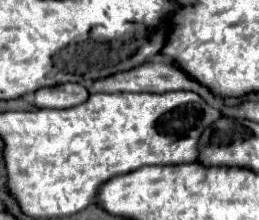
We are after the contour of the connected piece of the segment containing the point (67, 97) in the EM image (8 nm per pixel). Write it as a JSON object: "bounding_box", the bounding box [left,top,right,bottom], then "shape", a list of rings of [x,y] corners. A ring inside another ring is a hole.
{"bounding_box":[34,84,88,108],"shape":[[[80,84],[50,86],[34,92],[34,106],[36,108],[72,108],[76,104],[82,104],[86,98],[88,98],[88,90]]]}

